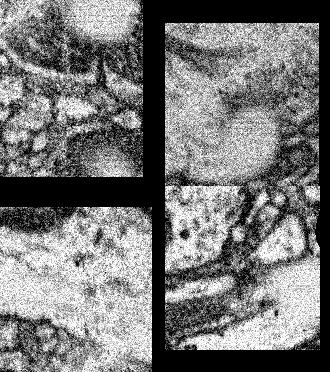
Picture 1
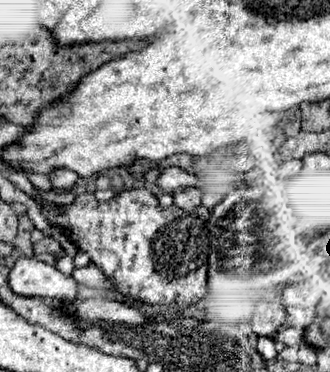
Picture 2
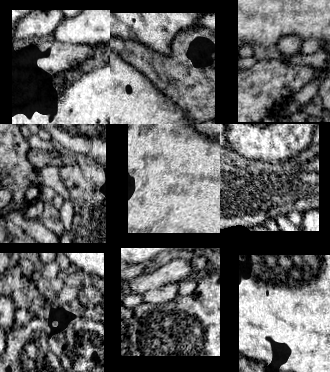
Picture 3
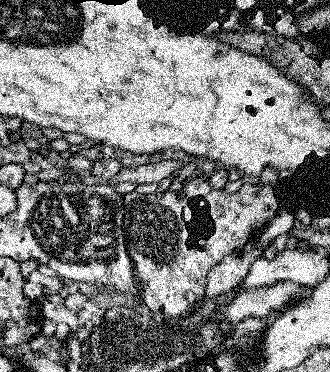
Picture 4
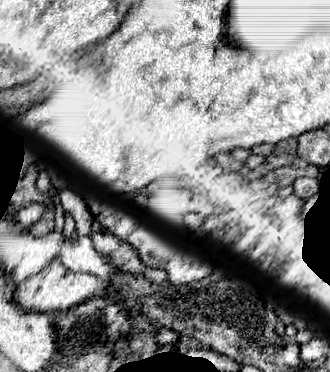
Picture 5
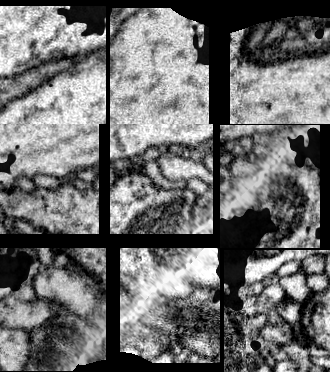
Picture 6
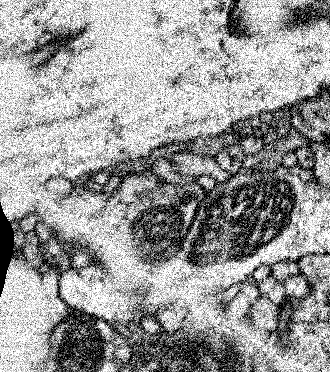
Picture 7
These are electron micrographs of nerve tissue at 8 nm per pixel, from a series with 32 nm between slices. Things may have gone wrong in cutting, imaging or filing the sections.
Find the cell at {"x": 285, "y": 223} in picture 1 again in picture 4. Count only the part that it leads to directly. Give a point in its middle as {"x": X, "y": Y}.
{"x": 307, "y": 268}

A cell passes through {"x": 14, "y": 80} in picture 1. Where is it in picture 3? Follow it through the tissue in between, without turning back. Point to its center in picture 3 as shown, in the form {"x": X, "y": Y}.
{"x": 38, "y": 159}

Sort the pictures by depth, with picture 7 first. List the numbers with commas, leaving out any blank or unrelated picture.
7, 6, 5, 4, 3, 2, 1

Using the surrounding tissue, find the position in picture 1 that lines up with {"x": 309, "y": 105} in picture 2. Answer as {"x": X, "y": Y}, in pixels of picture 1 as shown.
{"x": 10, "y": 320}

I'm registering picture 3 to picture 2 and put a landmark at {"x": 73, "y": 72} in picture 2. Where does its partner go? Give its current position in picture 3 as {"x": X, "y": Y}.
{"x": 149, "y": 71}

